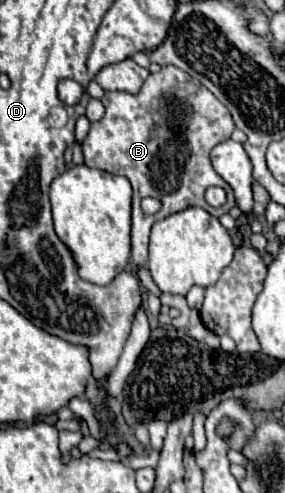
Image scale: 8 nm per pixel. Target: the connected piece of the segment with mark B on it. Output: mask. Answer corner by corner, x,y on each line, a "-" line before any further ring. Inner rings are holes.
180,83
168,89
164,95
156,97
152,101
154,119
150,117
150,125
140,125
140,93
134,95
132,101
132,93
106,91
106,95
102,97
106,113
100,121
90,125
90,133
82,143
84,163
88,167
124,175
132,183
132,261
138,267
144,267
148,261
148,237
150,227
156,221
188,207
202,207
214,217
220,217
236,205
232,187
212,169
210,163
210,151
218,145
218,141
228,139
234,129
232,117
228,115
224,119
224,113
228,109
208,89
198,85
200,83
-
208,145
212,147
208,149
-
212,185
220,185
228,193
226,205
218,209
210,207
204,201
204,191
-
142,197
160,199
162,209
156,215
144,215
140,209

